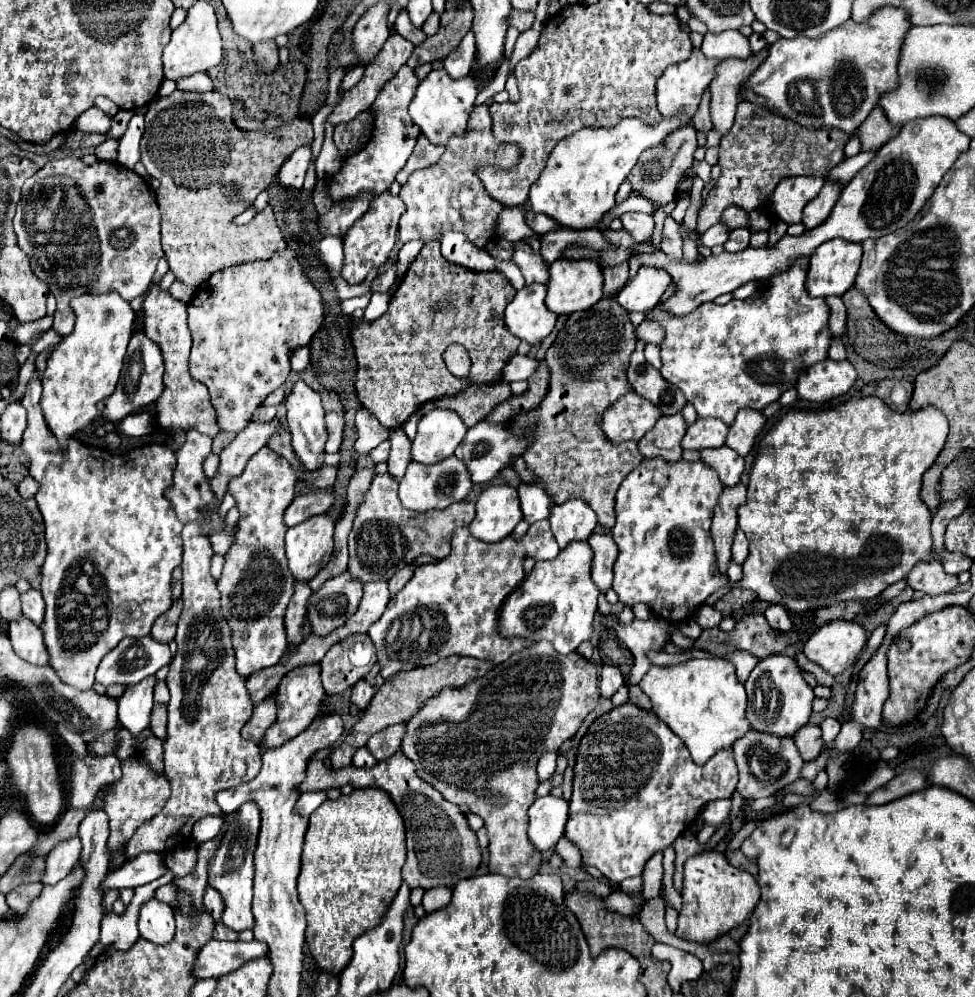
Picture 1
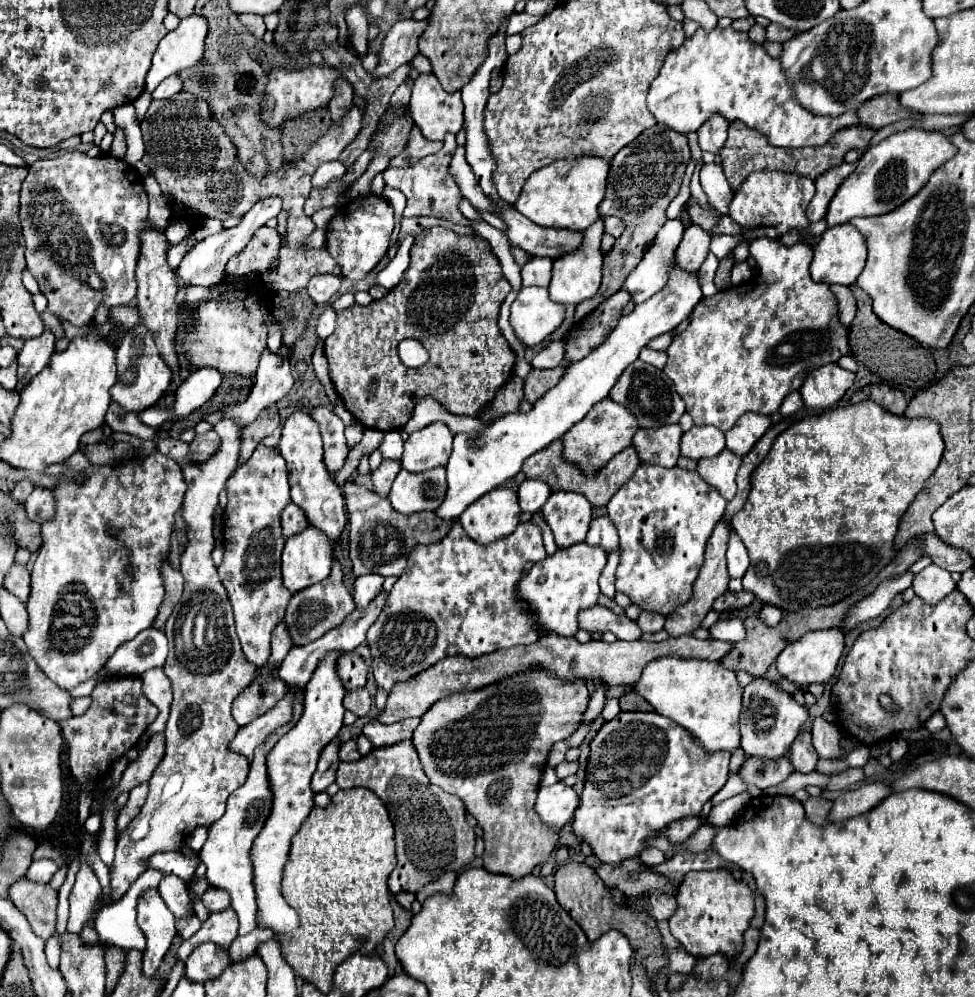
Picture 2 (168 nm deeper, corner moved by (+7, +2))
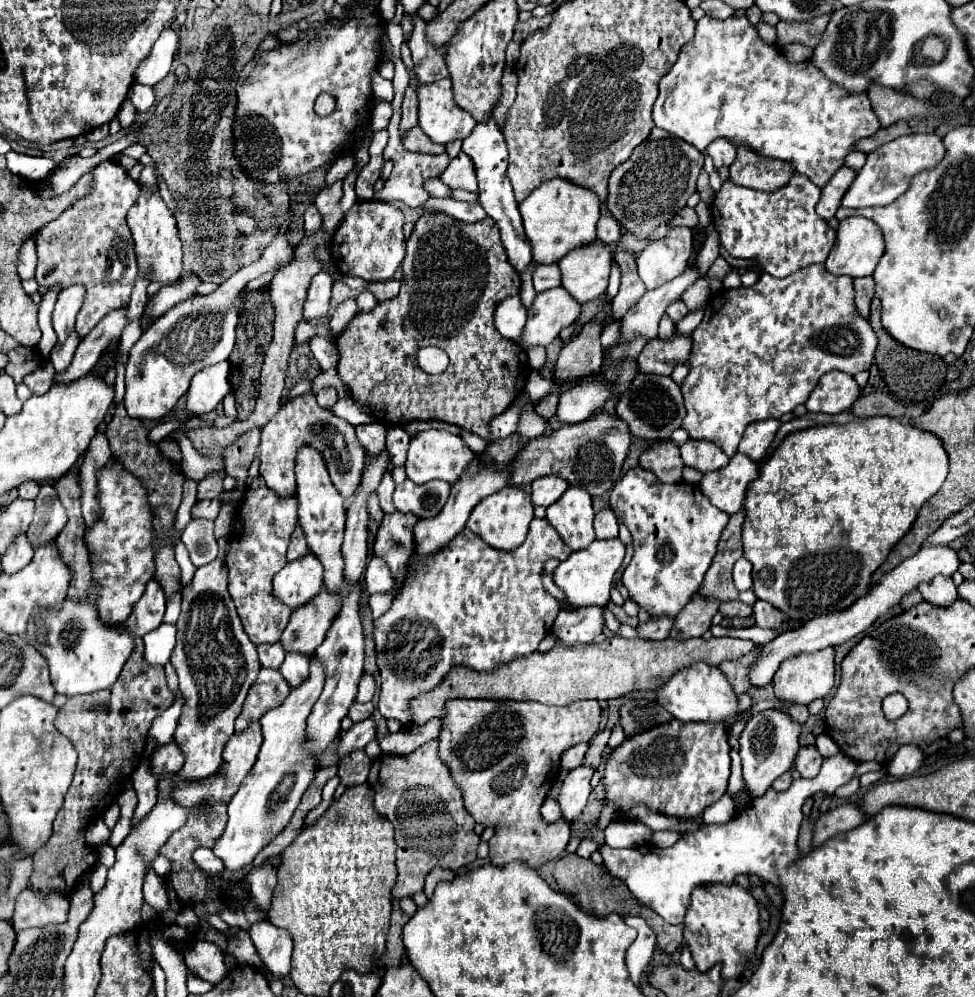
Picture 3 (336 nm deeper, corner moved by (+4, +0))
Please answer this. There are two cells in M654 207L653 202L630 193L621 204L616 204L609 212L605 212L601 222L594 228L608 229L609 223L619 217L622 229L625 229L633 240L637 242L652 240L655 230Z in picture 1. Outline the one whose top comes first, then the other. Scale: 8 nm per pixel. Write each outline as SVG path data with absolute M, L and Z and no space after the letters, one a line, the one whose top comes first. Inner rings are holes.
M630 193L621 204L616 204L609 212L605 212L601 222L594 226L594 228L599 228L600 230L608 229L609 223L618 217L620 218L622 214L627 214L627 212L642 212L651 216L654 214L654 207L653 202L642 198L642 196L635 196L635 194Z
M627 212L622 214L620 220L622 222L622 229L625 229L631 238L637 242L646 242L652 240L655 222L653 215L649 216L642 212Z

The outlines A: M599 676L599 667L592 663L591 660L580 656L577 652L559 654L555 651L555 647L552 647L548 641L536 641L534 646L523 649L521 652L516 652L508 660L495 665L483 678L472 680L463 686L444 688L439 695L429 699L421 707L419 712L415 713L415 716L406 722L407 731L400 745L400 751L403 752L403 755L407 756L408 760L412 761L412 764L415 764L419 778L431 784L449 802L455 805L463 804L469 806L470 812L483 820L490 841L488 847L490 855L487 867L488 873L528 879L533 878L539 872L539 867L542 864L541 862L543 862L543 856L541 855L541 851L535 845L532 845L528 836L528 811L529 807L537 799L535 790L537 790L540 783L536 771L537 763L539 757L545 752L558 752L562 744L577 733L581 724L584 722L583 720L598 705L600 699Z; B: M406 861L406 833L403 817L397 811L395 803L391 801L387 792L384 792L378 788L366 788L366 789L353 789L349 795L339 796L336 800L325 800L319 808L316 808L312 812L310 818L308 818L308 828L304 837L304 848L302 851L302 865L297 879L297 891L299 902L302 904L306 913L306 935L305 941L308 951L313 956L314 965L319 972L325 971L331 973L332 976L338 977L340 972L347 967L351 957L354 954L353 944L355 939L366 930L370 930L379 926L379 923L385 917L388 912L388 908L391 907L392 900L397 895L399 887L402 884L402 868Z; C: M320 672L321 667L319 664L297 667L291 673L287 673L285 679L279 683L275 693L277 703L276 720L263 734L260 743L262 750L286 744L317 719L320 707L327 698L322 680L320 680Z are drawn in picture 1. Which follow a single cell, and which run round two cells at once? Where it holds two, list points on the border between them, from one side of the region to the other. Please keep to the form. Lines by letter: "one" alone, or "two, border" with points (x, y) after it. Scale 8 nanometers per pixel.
A: one
B: one
C: one

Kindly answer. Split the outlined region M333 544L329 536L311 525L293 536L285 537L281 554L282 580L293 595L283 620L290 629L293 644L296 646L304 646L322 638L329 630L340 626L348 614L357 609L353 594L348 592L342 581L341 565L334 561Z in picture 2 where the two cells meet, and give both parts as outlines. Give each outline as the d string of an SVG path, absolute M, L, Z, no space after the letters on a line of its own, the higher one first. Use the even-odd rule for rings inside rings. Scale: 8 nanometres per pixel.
M311 525L293 536L285 537L284 549L281 554L282 580L291 594L294 595L296 592L328 578L334 563L333 544L334 542L330 541L329 536Z
M334 561L328 578L292 595L286 607L283 620L286 622L288 629L290 629L294 645L304 646L312 641L316 641L318 638L322 638L329 630L340 626L348 614L357 609L353 600L353 594L348 592L342 581L342 574L340 563Z

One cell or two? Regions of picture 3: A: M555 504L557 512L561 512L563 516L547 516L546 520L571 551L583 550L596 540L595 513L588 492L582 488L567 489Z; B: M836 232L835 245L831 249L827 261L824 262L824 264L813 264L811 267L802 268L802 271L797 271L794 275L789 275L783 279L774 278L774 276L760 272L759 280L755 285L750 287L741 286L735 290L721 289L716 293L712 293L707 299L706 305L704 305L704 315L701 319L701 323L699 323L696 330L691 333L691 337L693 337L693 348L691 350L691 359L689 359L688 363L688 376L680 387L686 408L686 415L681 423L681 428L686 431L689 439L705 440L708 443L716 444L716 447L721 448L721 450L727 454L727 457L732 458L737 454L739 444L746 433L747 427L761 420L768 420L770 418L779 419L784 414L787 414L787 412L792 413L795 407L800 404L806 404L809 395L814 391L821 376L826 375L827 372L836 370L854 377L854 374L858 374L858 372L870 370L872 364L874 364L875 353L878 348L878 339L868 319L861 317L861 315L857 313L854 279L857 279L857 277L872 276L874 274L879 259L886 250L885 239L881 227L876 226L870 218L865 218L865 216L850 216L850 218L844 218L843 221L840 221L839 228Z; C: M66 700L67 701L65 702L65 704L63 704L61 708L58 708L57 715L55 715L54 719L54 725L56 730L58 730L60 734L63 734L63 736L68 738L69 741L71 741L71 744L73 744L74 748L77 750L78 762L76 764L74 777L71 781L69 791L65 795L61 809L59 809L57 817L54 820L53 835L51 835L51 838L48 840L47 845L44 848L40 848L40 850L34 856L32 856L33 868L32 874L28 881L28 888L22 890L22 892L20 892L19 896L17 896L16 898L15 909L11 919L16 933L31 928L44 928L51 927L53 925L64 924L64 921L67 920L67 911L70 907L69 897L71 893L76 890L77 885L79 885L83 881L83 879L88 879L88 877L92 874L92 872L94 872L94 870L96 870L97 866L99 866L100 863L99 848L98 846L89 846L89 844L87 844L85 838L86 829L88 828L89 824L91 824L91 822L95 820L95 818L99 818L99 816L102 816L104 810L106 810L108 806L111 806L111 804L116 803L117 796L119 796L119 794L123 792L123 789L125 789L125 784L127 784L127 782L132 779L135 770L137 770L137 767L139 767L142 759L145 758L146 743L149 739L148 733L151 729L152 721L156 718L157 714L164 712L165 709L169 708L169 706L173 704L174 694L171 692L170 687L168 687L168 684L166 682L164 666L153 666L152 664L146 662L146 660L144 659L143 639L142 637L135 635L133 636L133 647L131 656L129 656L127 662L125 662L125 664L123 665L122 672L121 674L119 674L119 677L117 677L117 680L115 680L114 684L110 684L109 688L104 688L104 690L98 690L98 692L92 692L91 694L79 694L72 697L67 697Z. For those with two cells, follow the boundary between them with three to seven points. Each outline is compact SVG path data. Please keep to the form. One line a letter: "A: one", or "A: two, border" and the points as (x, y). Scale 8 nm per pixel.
A: one
B: two, border (824, 264), (832, 273), (847, 273), (854, 278)
C: two, border (28, 888), (37, 891), (43, 896), (56, 892), (68, 898)

